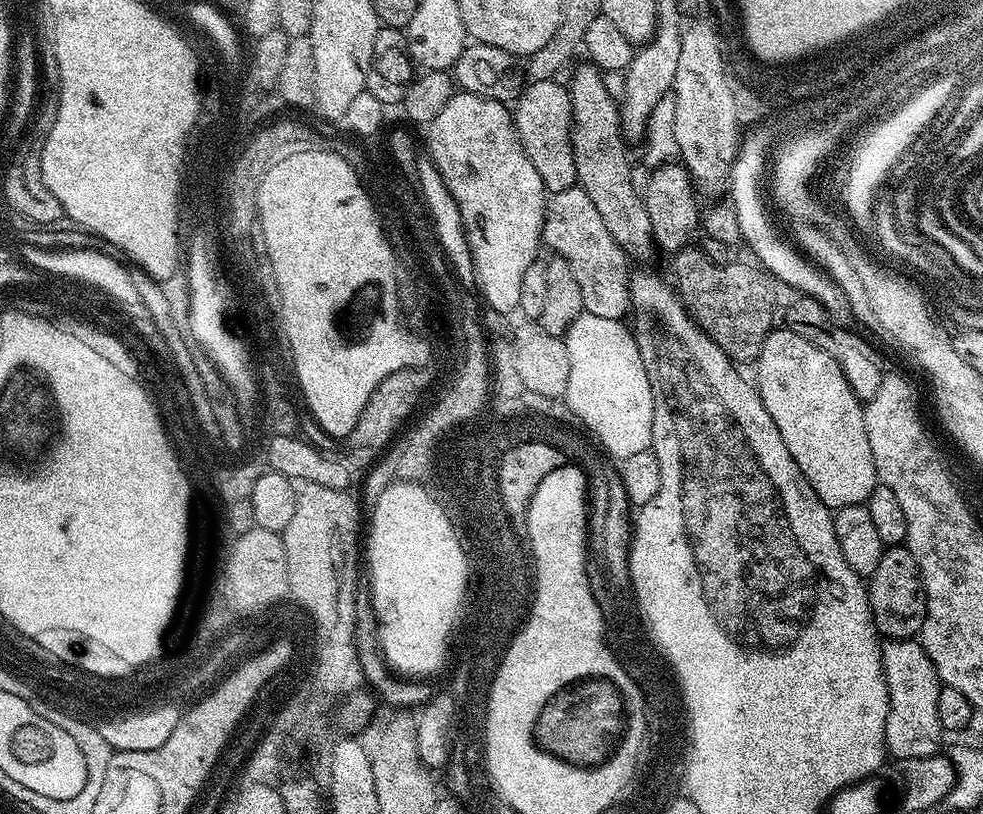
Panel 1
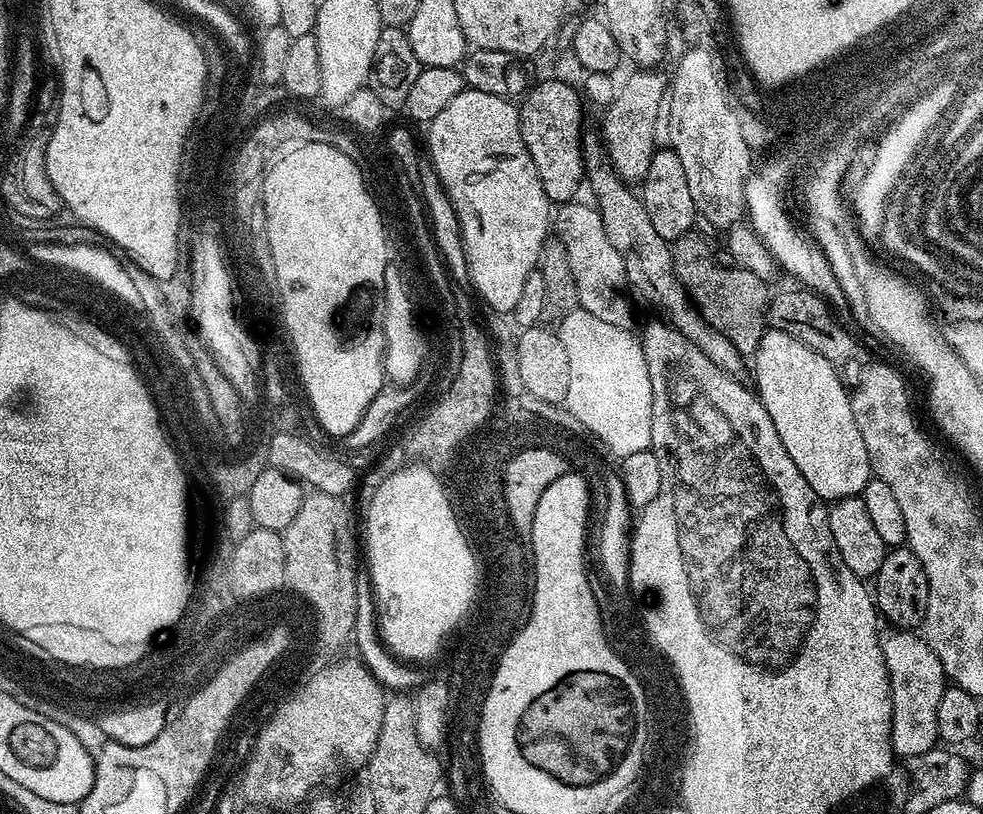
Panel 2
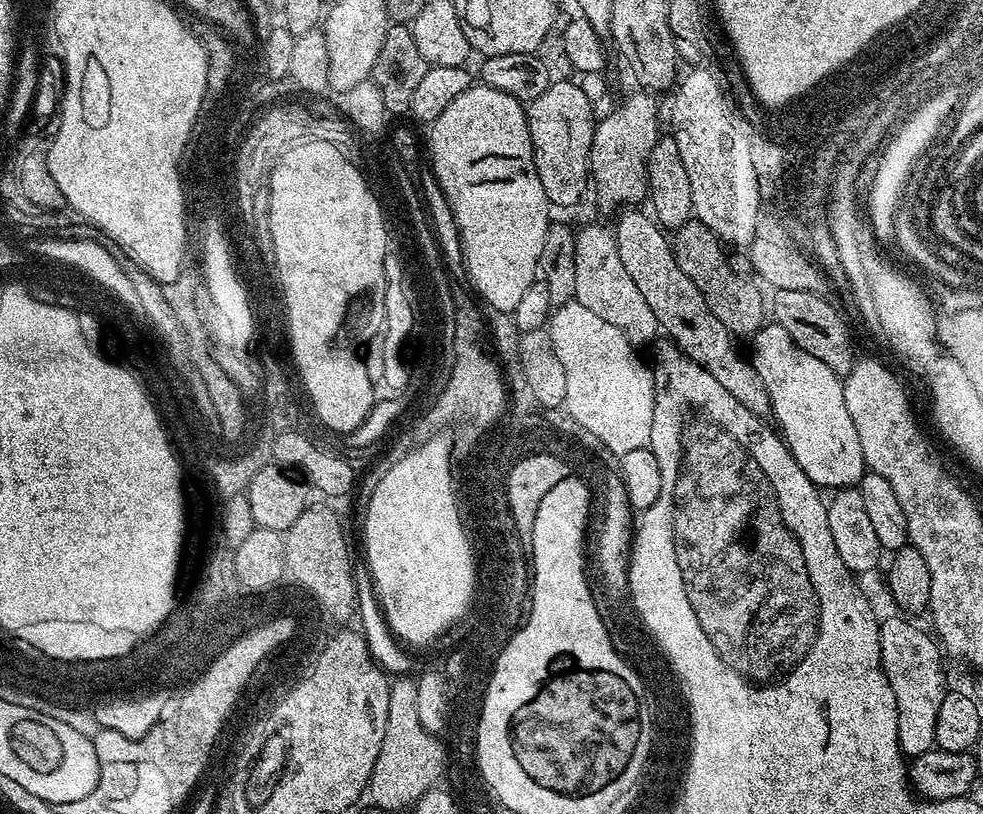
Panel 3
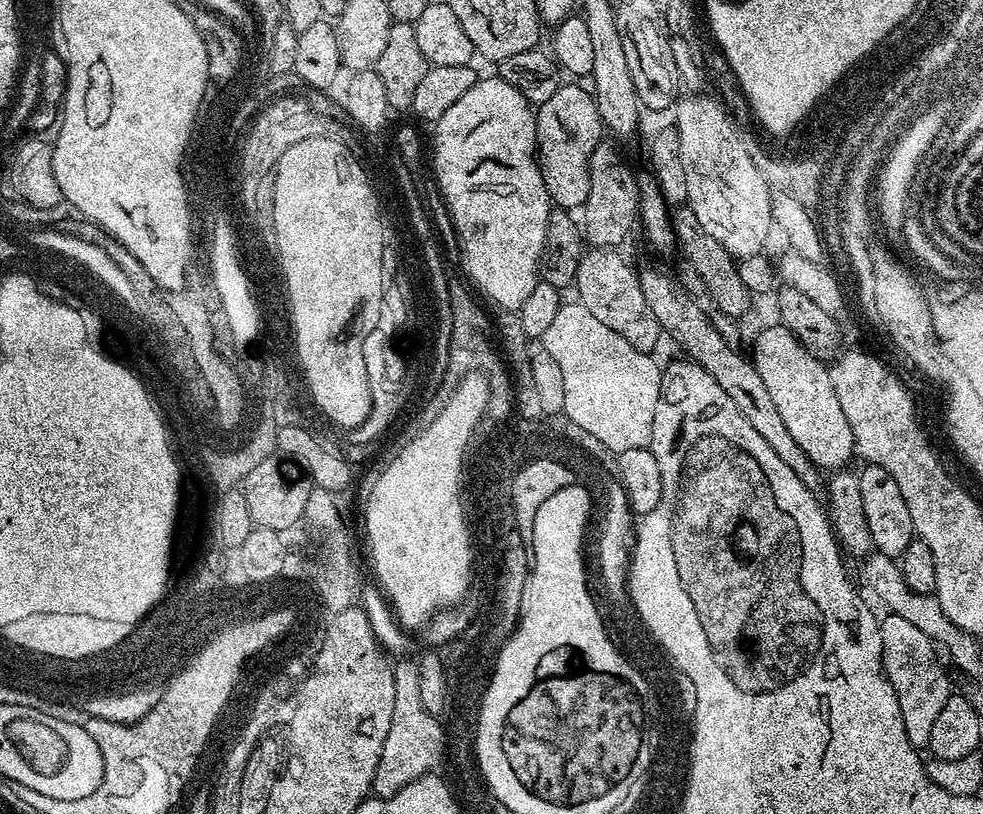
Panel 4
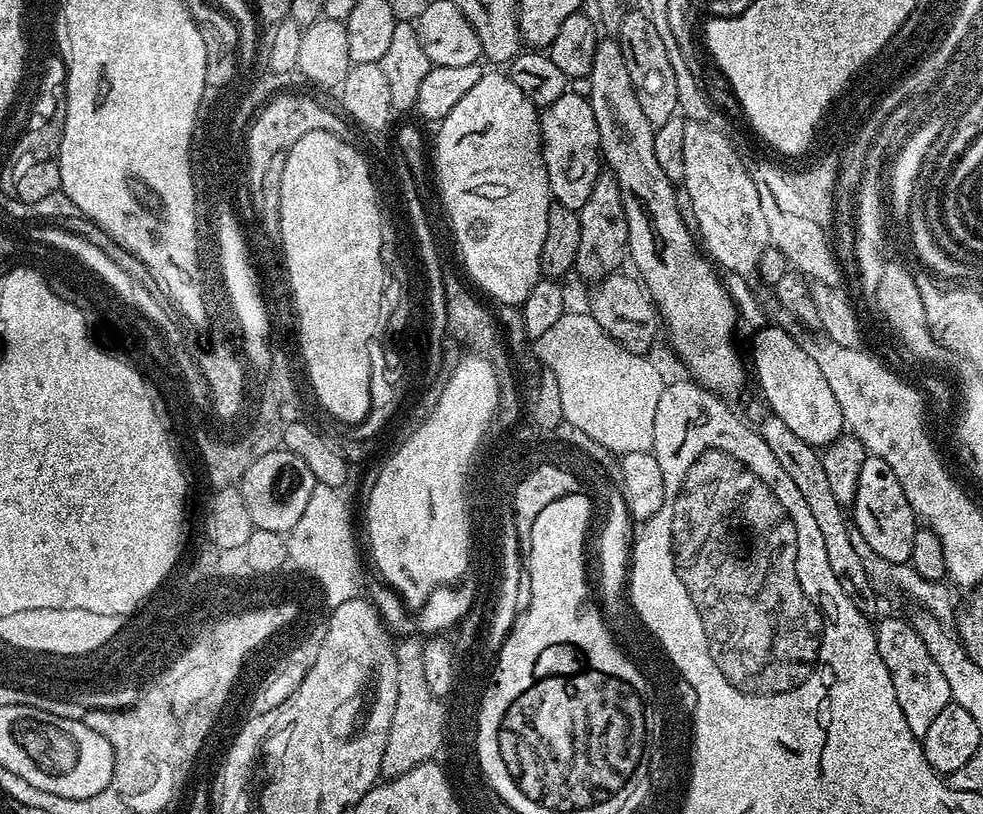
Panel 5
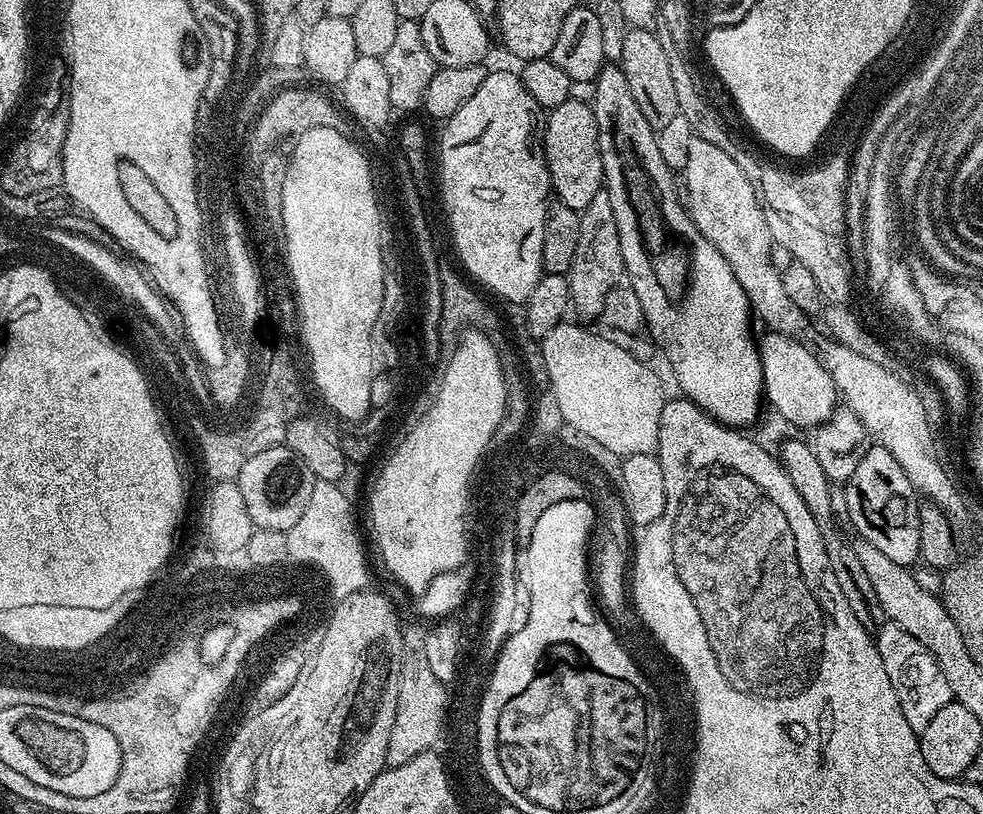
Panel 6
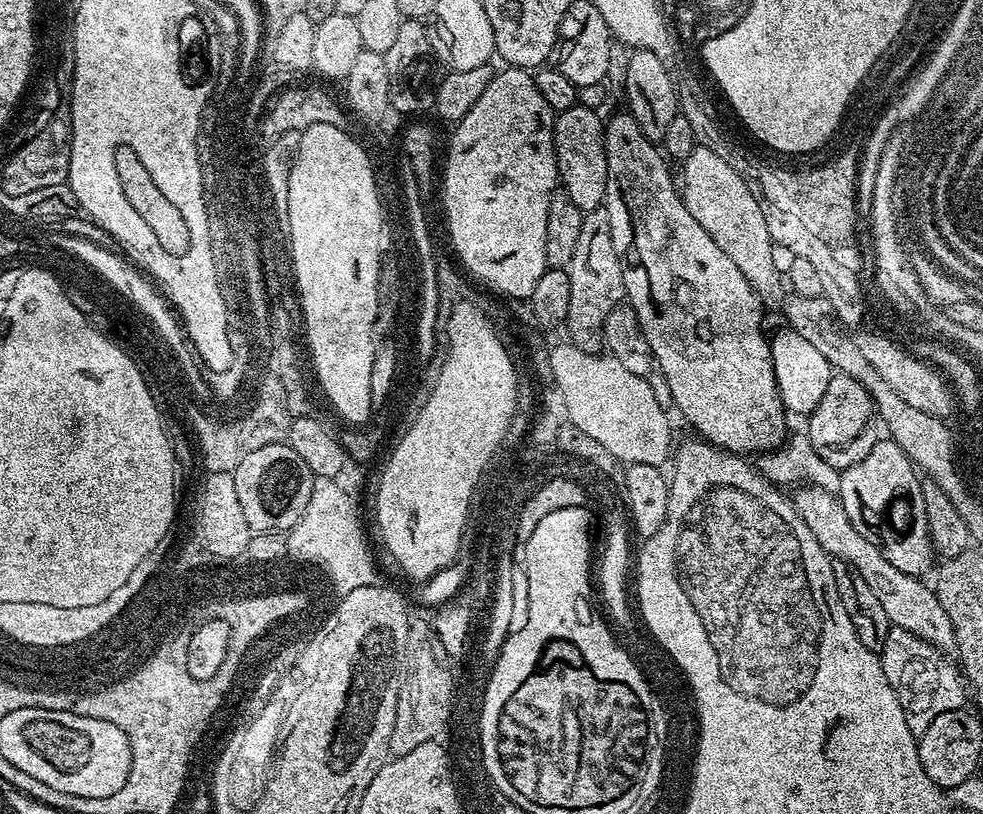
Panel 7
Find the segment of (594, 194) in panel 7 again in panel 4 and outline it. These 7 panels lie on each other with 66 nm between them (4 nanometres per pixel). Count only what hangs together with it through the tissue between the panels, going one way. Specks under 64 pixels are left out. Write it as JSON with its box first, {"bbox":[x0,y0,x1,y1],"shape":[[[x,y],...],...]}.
{"bbox":[535,82,605,210],"shape":[[[564,82],[546,103],[535,109],[536,113],[536,151],[542,170],[542,178],[546,182],[548,199],[557,208],[565,210],[583,209],[586,194],[590,194],[590,158],[594,150],[602,142],[600,135],[605,135],[604,121],[598,114],[595,95],[587,87],[579,88],[579,83]]]}

